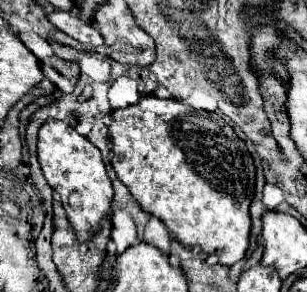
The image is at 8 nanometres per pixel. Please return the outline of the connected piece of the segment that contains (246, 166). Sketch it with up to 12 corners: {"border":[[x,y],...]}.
{"border":[[114,110],[112,168],[178,242],[244,258],[256,168],[214,112]]}

